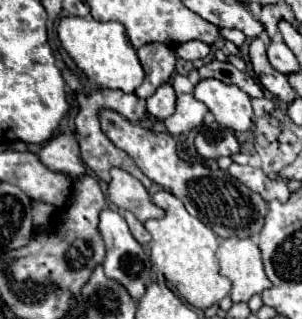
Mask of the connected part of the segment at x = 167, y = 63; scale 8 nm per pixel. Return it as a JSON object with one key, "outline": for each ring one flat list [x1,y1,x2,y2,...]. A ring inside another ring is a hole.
{"outline":[[149,43,149,45,143,45,137,51,137,57,143,65,145,79,135,90,135,94,141,99,147,99,156,91,159,85,167,83,167,79,173,75,177,55,167,45]]}

